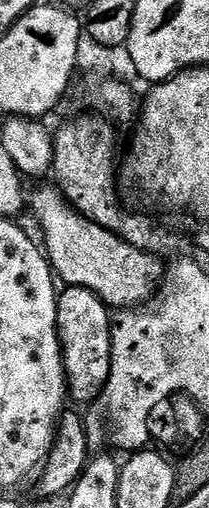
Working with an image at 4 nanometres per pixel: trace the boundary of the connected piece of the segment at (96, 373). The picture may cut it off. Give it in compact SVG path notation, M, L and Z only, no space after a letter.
M66 287L57 298L57 333L61 339L61 360L65 363L67 392L85 404L102 395L111 374L111 309L86 288Z

